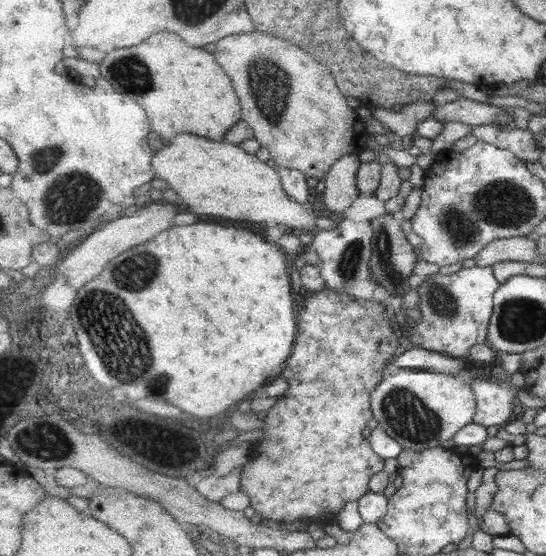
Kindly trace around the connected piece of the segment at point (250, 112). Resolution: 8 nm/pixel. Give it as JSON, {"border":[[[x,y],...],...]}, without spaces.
{"border":[[[255,30],[223,38],[215,56],[237,86],[242,120],[250,124],[256,141],[271,151],[279,166],[325,180],[338,160],[367,150],[370,136],[363,110],[341,93],[331,70],[304,48]]]}

